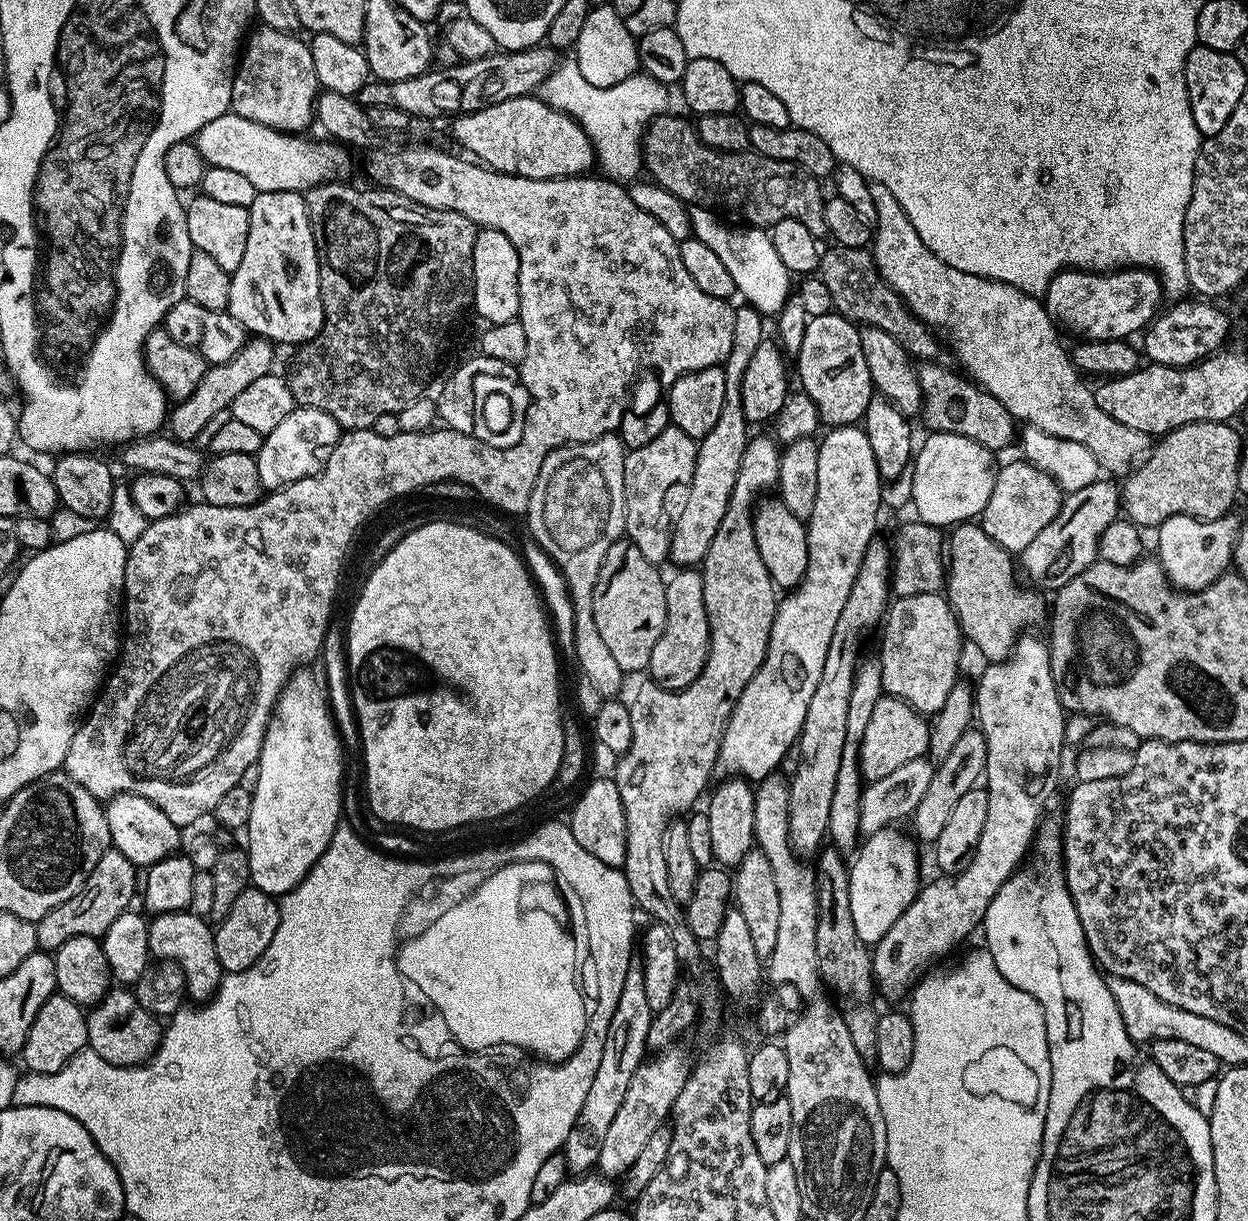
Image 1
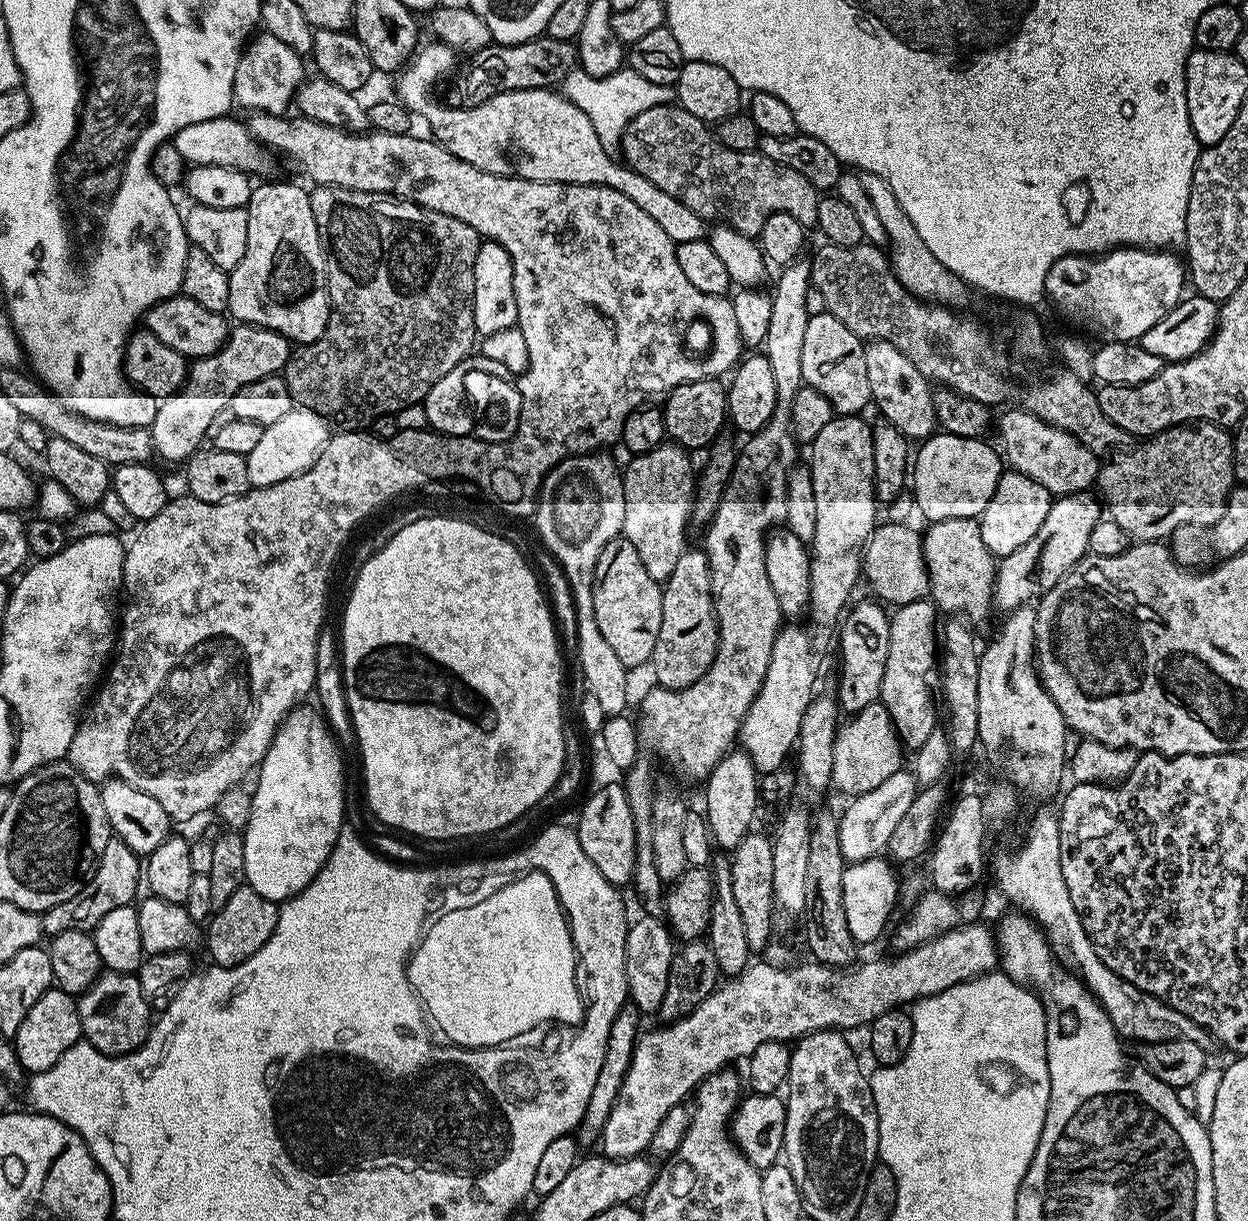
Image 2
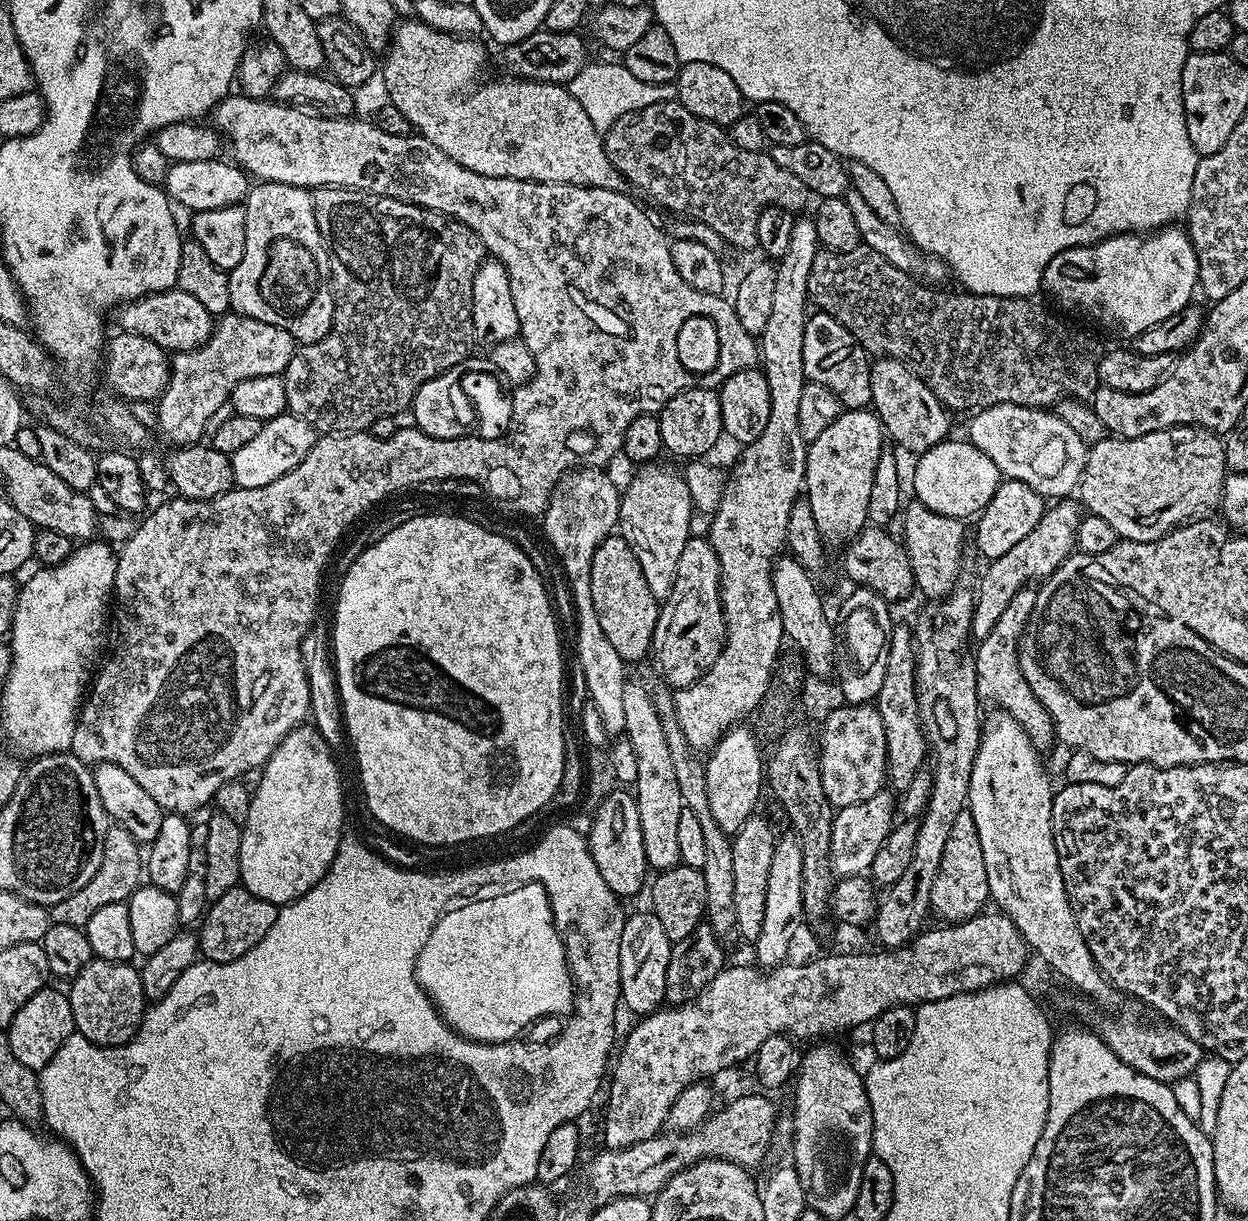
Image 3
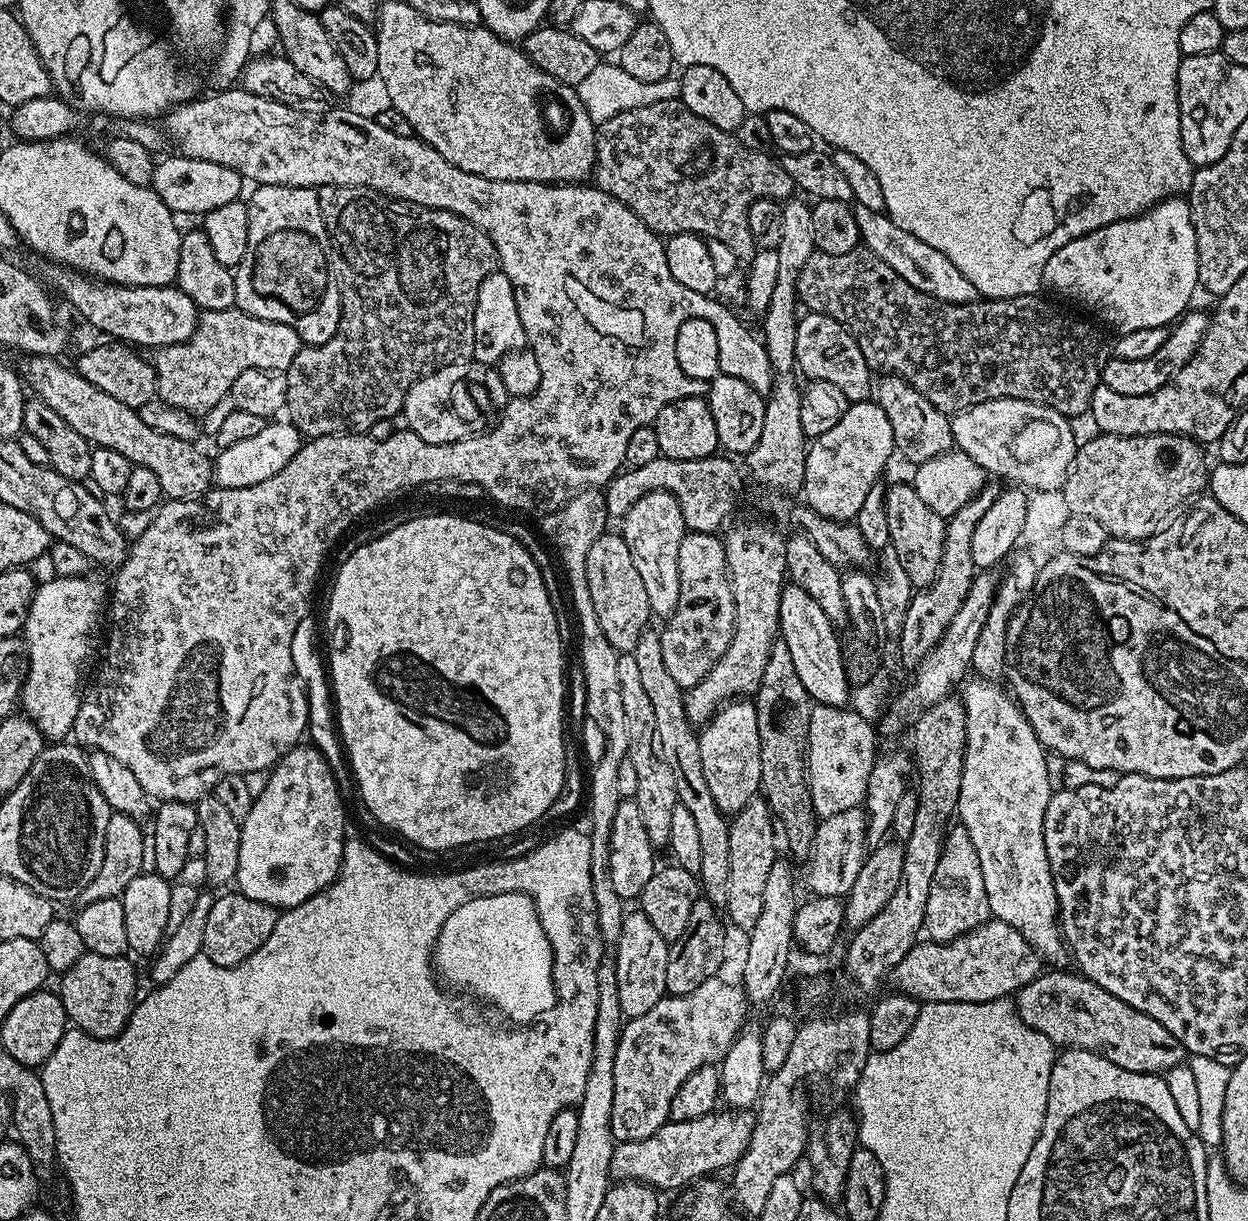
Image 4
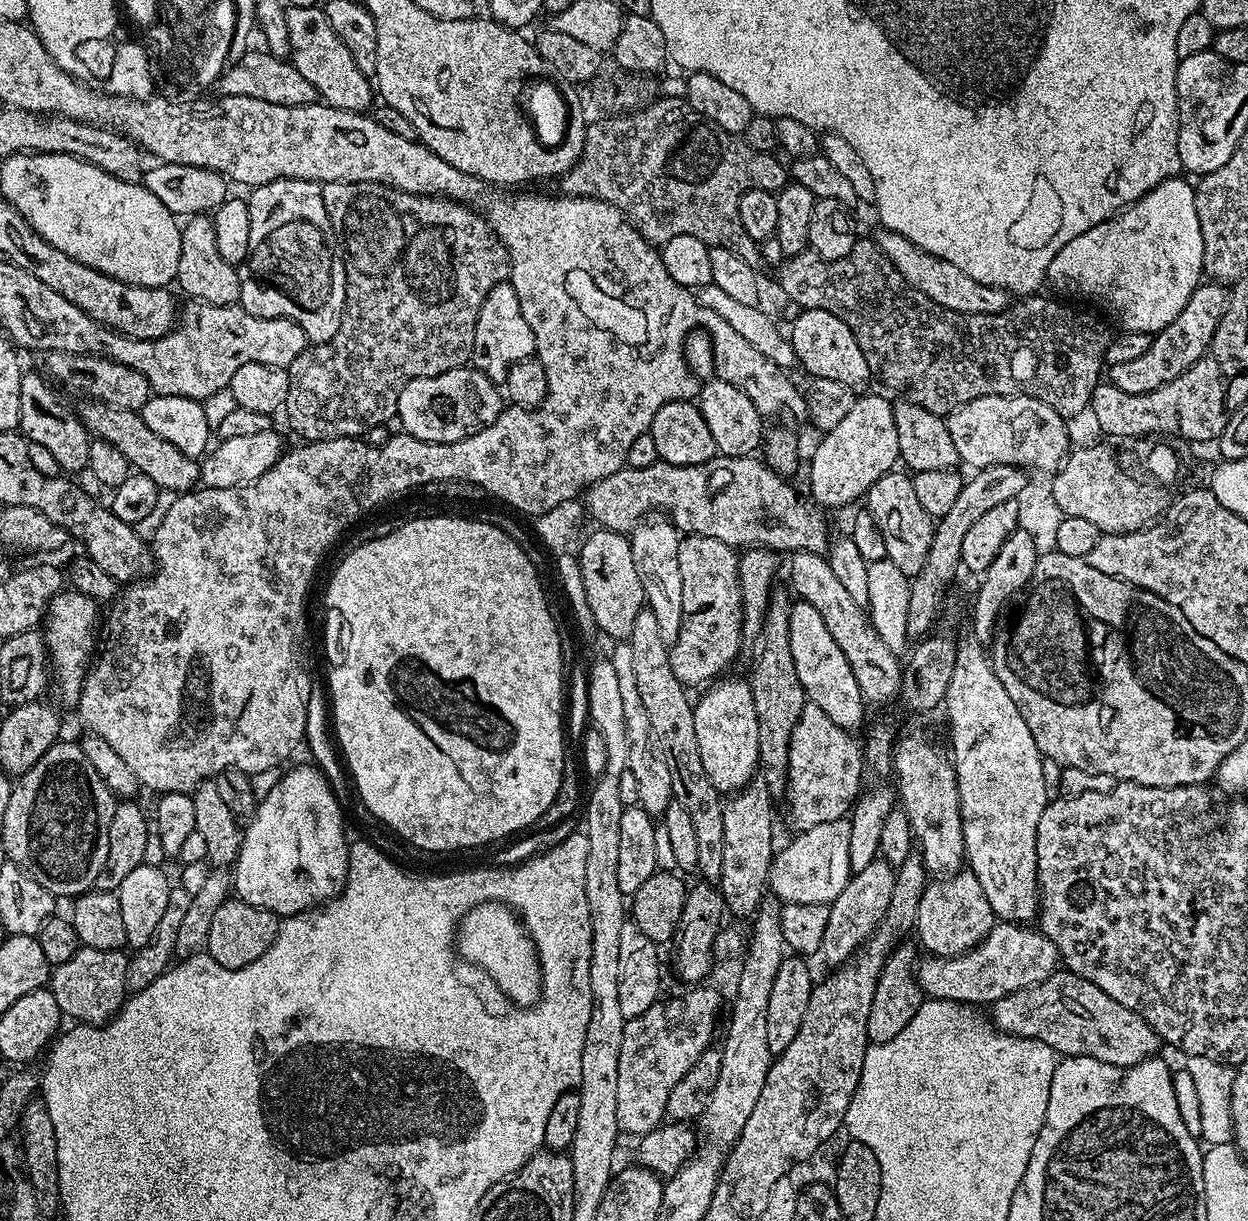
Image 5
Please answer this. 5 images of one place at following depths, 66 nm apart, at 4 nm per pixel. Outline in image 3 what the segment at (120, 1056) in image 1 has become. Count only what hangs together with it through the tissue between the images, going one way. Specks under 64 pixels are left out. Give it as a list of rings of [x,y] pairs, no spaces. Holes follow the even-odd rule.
[[[93,958],[77,976],[72,977],[67,993],[70,1010],[74,1010],[76,1032],[101,1048],[117,1048],[130,1042],[144,1021],[146,997],[140,969],[135,963]]]

